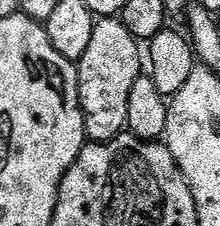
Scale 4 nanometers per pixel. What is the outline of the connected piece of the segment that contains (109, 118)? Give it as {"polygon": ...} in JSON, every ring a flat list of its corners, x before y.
{"polygon":[[102,18,92,30,92,42,84,50,84,58,77,61,78,97,86,134,91,141,101,142,123,135,127,131,128,98,144,72,144,52,139,41,122,25,121,19]]}

